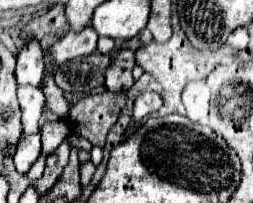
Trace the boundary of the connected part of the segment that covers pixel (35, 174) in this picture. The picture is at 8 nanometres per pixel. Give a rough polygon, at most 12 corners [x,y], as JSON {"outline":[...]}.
{"outline":[[40,155],[28,171],[28,179],[34,183],[42,177],[46,157]]}

